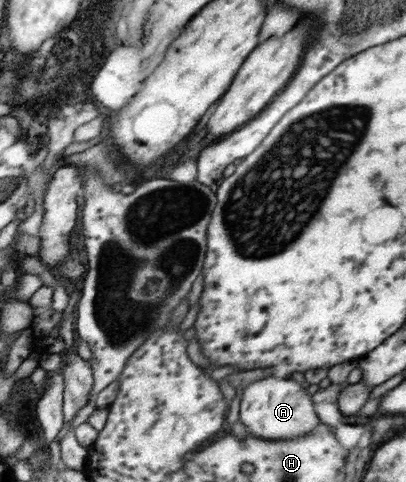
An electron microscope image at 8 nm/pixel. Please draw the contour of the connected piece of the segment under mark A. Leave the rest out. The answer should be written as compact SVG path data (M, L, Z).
M270 380L246 385L242 388L238 418L249 436L262 440L290 440L304 437L310 435L314 426L318 424L310 395L294 380Z

